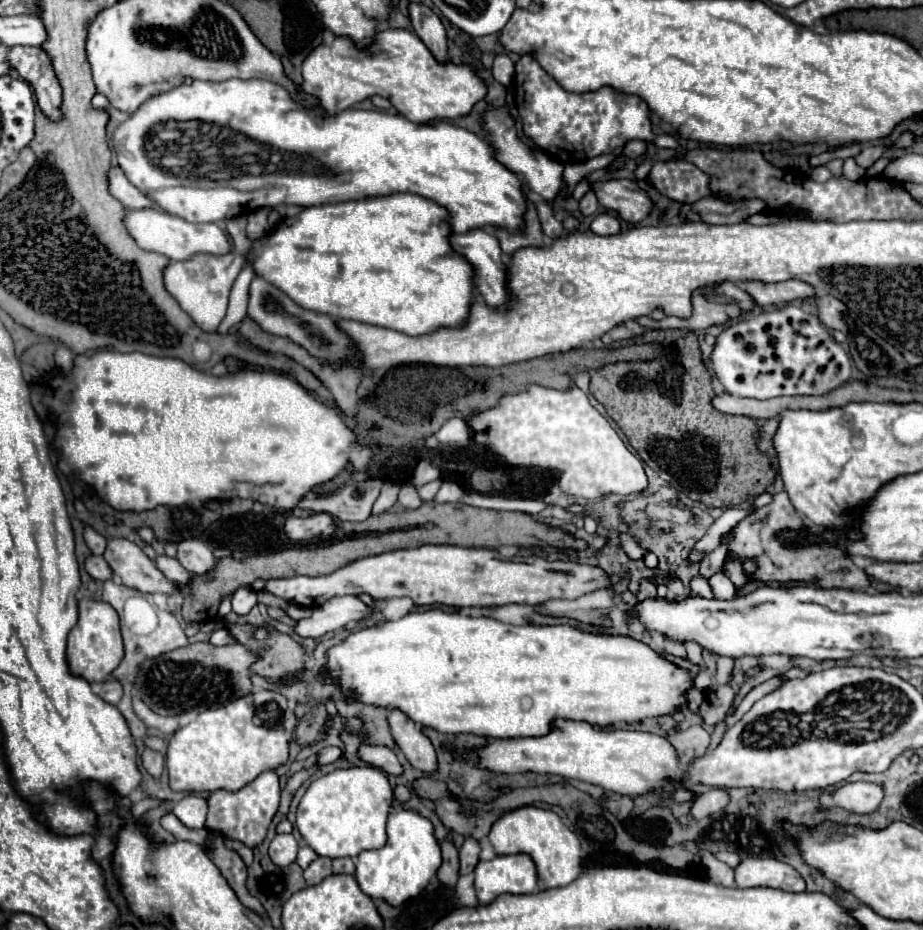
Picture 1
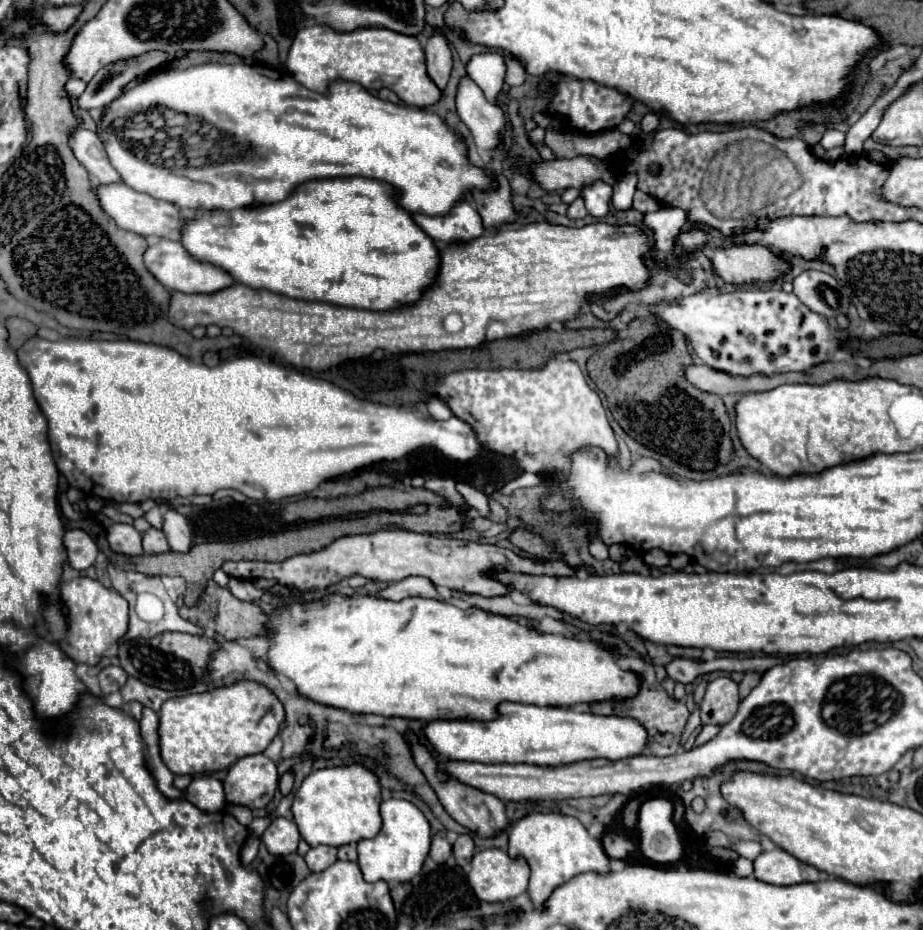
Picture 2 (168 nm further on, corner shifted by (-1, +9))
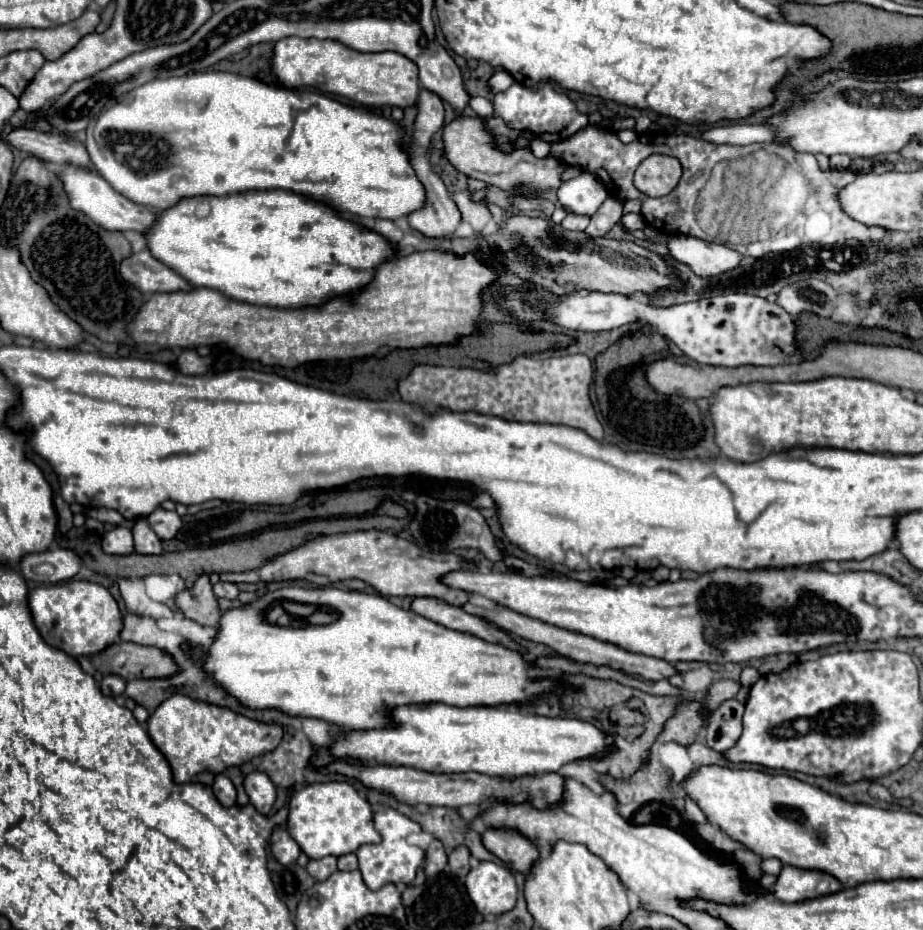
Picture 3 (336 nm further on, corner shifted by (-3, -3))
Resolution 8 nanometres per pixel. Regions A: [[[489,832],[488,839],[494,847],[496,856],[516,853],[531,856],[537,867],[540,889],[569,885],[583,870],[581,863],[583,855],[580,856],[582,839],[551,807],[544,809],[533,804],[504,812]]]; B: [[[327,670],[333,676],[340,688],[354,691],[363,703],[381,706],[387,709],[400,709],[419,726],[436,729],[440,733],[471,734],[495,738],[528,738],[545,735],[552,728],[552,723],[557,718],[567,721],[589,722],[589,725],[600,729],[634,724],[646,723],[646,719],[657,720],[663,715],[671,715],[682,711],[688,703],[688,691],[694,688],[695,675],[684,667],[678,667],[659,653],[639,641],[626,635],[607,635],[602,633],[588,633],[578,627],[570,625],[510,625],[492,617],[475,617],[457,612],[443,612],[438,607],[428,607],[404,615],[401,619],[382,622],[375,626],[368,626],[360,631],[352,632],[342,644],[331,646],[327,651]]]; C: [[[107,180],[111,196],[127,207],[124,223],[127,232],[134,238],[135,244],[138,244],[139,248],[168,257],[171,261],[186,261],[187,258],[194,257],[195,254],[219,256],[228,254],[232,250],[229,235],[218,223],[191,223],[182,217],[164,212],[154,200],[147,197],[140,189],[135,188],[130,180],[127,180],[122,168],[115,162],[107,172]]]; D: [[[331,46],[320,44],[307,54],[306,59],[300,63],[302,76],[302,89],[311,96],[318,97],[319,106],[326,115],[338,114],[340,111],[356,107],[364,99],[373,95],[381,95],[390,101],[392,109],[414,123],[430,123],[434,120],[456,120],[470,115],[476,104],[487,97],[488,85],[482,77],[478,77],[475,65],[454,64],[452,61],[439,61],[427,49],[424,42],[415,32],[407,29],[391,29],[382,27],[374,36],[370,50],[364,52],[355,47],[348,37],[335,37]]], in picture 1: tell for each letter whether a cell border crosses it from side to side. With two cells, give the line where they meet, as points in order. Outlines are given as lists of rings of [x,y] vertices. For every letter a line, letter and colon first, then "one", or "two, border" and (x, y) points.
A: one
B: one
C: two, border (127, 210), (140, 208), (160, 210)
D: one

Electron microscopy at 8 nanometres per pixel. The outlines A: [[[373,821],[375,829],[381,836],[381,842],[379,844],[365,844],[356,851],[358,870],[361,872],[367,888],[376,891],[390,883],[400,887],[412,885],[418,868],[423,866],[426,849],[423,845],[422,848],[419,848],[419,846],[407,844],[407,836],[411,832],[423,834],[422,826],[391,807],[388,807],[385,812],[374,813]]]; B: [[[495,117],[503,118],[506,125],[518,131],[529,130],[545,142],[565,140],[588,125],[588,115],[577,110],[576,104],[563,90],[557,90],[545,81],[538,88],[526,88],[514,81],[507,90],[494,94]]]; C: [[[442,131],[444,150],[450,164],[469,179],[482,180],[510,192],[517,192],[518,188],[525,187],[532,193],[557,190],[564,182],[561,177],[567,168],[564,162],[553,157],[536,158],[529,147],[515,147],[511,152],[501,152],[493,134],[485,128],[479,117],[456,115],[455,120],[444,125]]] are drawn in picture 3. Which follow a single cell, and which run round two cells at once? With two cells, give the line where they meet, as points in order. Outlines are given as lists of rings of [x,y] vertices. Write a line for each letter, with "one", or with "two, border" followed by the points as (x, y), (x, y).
A: one
B: one
C: one

